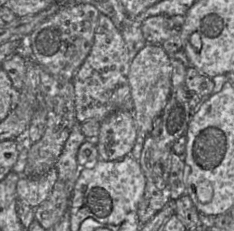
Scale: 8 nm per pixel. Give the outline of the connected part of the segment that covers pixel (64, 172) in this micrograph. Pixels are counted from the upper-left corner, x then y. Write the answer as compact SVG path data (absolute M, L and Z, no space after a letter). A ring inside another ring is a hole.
M77 122L73 126L55 165L58 173L58 180L65 183L66 187L69 189L69 195L71 196L78 173L81 169L77 162L77 153L82 143L86 140L85 135L81 131L80 124Z

